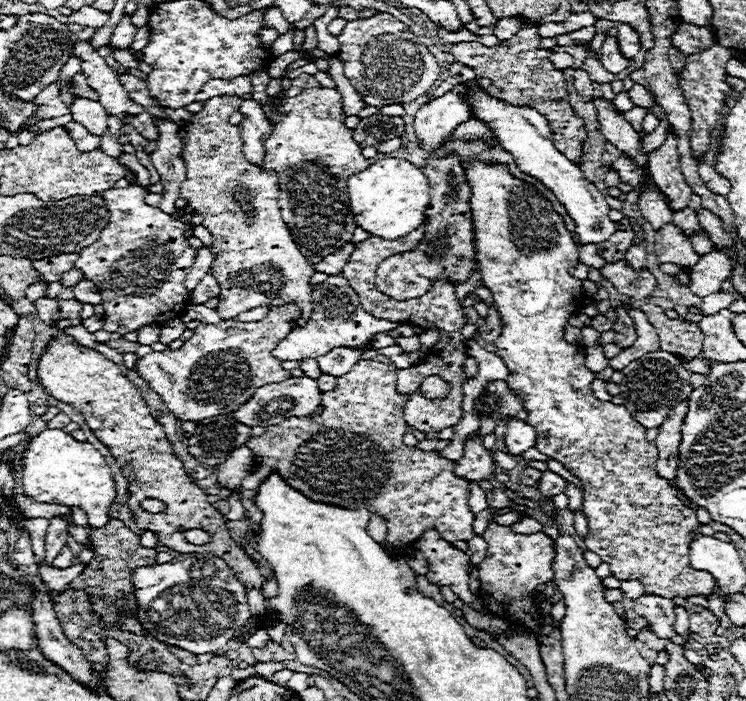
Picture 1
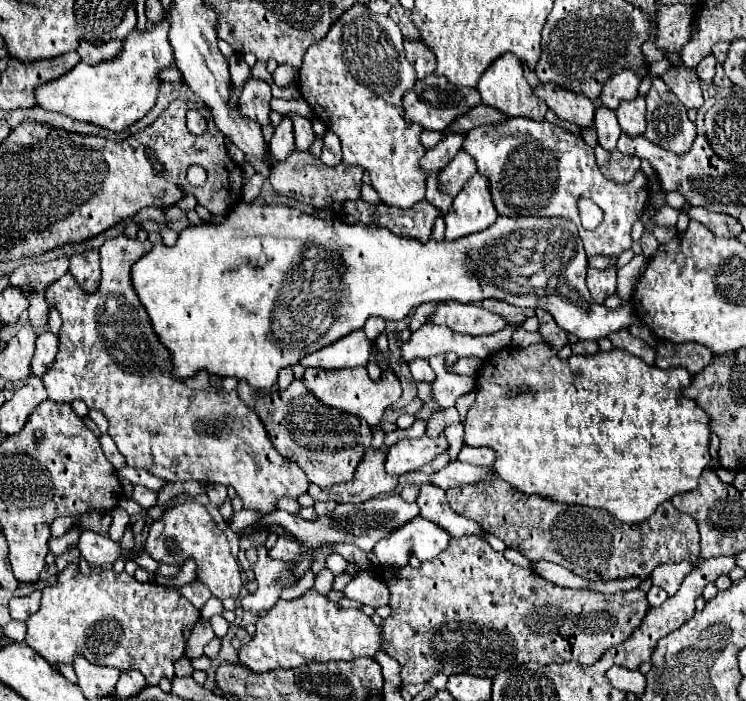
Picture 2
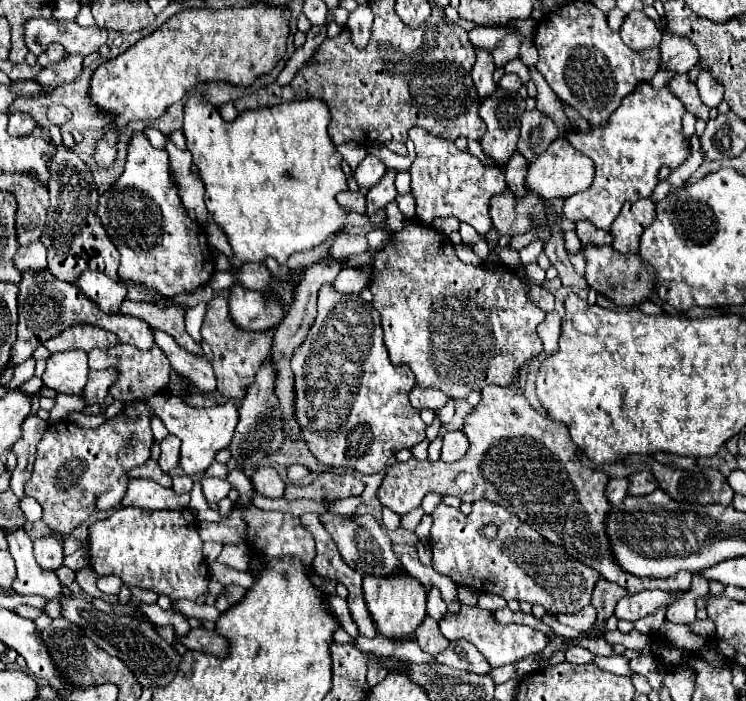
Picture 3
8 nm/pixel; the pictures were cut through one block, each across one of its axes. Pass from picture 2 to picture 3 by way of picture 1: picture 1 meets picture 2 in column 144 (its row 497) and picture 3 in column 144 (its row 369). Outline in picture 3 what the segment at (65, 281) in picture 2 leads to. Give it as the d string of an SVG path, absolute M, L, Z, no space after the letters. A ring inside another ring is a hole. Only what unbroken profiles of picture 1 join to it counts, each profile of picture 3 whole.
M118 344L114 350L112 348L110 350L90 350L88 366L90 366L90 370L116 368L120 372L118 382L110 388L110 394L116 400L134 400L134 398L144 398L144 396L156 394L168 384L168 378L170 378L170 364L160 348L154 348L150 352L140 352L138 348Z

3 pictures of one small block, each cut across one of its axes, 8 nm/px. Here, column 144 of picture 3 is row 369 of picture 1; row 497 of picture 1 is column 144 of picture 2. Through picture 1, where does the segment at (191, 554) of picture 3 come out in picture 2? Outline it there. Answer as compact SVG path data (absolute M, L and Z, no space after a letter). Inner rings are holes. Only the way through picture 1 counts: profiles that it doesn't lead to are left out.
M68 564L58 574L58 578L42 590L40 610L26 620L28 634L24 642L52 666L72 664L72 658L82 654L88 662L94 664L114 666L118 670L136 668L144 674L148 684L158 684L160 678L174 678L174 662L182 658L186 650L184 630L192 630L200 618L200 610L174 590L166 590L154 582L142 584L126 572L116 574L108 570L102 574L82 574L78 564Z

